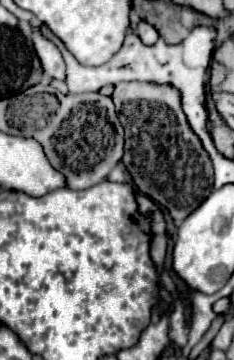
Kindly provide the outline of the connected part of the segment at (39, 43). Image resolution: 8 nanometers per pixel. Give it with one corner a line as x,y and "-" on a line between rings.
32,22
30,32
32,32
34,50
36,50
36,54
38,54
40,62
42,62
42,68
44,68
44,74
48,74
50,78
60,78
62,80
66,66
64,66
60,50
56,48
54,42
50,42
48,38
42,36
38,22

